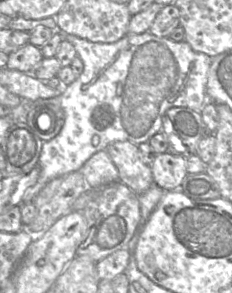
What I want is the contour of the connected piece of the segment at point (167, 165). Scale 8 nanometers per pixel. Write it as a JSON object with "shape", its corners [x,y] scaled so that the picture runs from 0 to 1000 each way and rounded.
{"shape":[[[728,522],[677,526],[651,587],[659,625],[707,652],[772,648],[810,594],[806,546]]]}

